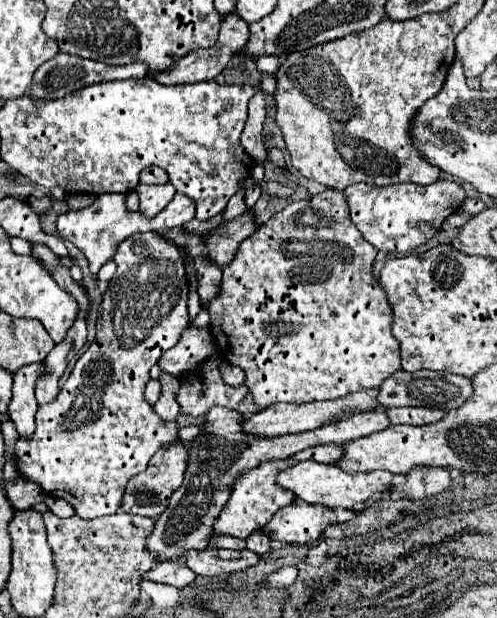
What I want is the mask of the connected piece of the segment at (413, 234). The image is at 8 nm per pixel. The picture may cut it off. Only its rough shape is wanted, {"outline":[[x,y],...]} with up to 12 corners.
{"outline":[[450,180],[344,188],[376,250],[424,246],[466,198]]}

